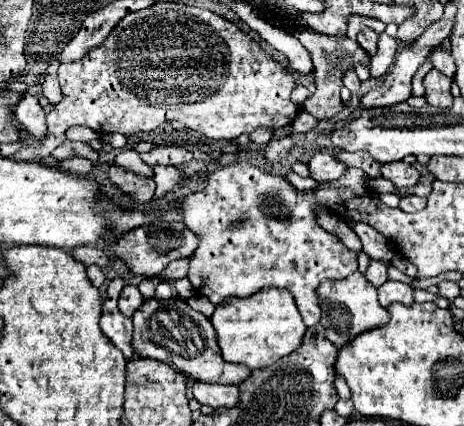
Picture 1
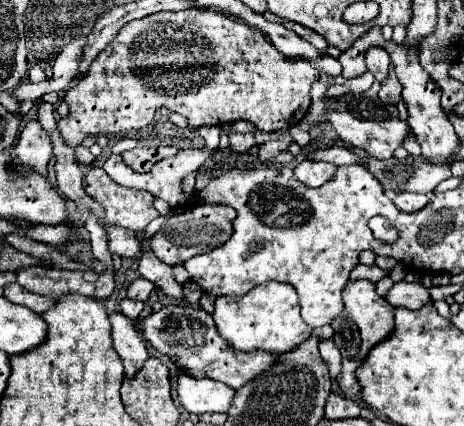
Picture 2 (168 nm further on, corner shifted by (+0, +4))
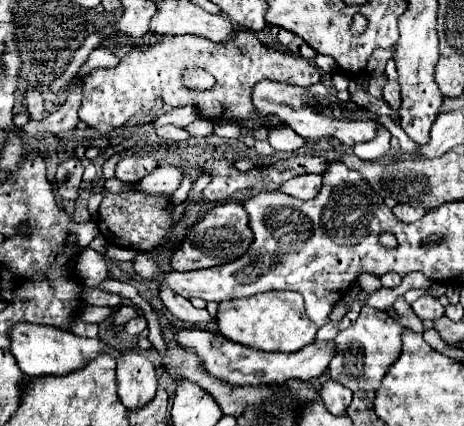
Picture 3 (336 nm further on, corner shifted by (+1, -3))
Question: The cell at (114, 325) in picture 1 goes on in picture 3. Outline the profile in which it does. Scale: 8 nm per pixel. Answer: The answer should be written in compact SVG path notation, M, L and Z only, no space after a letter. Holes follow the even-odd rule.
M123 352L123 360L117 360L117 394L121 404L127 410L139 410L145 408L157 392L157 374L151 364L141 352Z

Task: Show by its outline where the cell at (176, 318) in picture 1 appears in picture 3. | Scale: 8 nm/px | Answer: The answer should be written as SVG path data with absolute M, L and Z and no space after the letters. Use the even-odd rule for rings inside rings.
M197 328L177 330L175 338L179 340L179 344L183 344L183 348L201 356L205 370L209 370L213 376L217 376L229 384L241 384L241 386L281 384L287 380L319 378L329 368L329 362L335 356L335 344L321 344L321 342L307 344L307 348L293 352L291 356L287 356L283 352L251 352L251 348L231 344L231 340L227 340L221 334L213 334L213 332L197 330Z

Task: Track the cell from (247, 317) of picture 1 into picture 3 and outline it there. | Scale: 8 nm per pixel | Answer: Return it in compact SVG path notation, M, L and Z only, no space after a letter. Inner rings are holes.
M265 292L251 298L221 302L217 324L227 340L269 352L297 352L311 344L317 334L317 326L311 324L305 314L303 296L299 296L299 292Z

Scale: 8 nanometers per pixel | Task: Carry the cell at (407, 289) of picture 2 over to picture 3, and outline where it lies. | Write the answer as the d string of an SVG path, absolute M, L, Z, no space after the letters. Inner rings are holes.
M421 296L411 304L413 312L421 318L421 320L435 320L441 318L445 314L445 308L441 306L441 302L433 296Z

